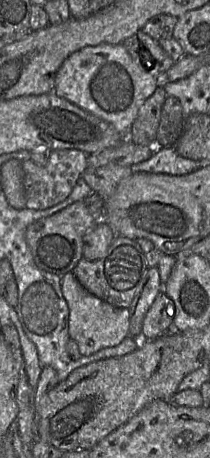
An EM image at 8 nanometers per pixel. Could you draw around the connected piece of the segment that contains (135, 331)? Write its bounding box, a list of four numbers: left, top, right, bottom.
[129,267,164,338]

